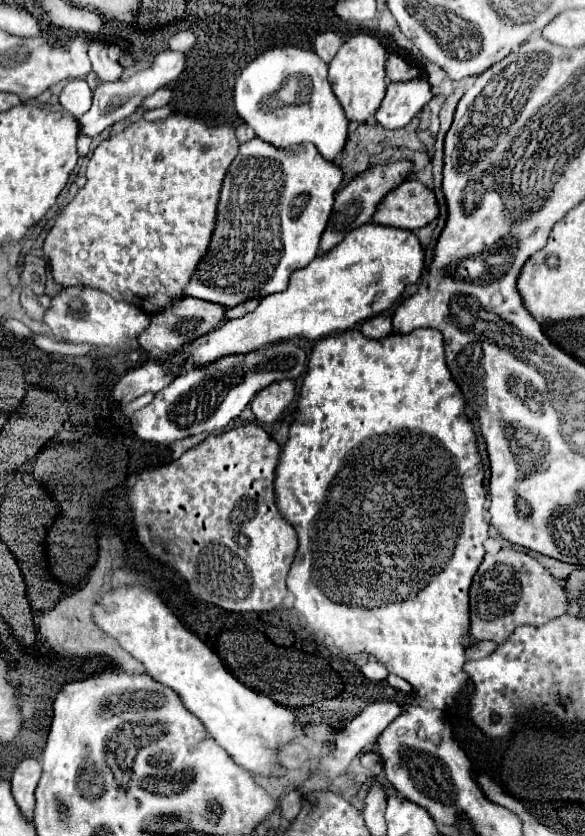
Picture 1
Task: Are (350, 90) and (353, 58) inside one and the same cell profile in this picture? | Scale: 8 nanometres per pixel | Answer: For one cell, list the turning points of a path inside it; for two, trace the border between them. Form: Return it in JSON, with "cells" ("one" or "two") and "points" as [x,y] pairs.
{"cells":"one","points":[[343,81],[353,69]]}

